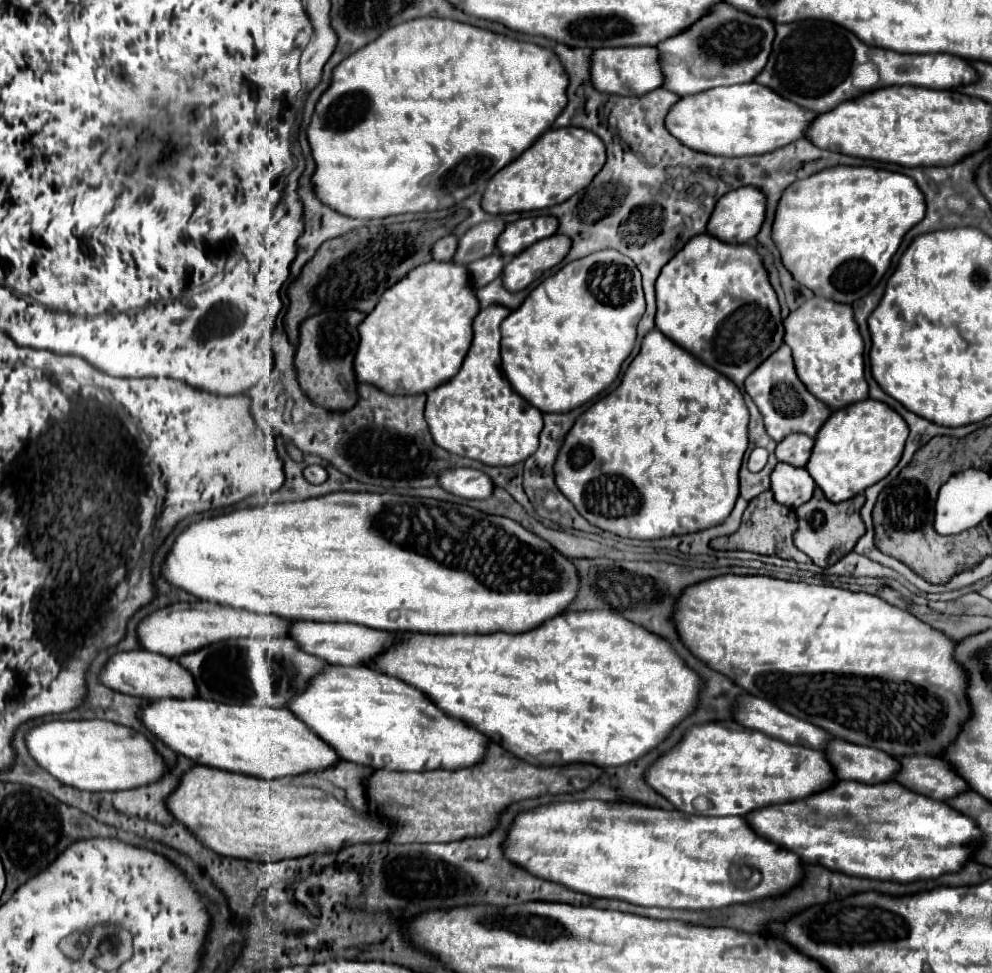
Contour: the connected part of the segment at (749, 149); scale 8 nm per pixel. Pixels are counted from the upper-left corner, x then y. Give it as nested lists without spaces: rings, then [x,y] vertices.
[[[751,83],[715,87],[697,95],[681,97],[665,117],[665,129],[685,147],[709,155],[743,157],[763,155],[779,149],[795,139],[803,137],[807,121],[813,121],[815,113],[781,99],[769,87]]]

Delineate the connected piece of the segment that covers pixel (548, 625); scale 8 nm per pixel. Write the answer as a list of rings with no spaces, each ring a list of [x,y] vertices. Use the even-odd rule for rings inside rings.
[[[613,609],[591,610],[591,611],[565,611],[561,615],[555,615],[553,619],[547,619],[539,627],[535,627],[529,633],[491,633],[491,635],[429,635],[429,633],[415,633],[415,631],[395,631],[393,633],[393,647],[389,651],[377,655],[369,665],[369,669],[375,669],[377,673],[395,677],[405,681],[407,685],[413,685],[423,695],[431,699],[445,715],[451,715],[469,727],[475,727],[485,737],[489,737],[495,743],[501,743],[507,751],[517,755],[519,759],[525,759],[533,765],[567,765],[567,763],[593,763],[601,767],[617,767],[625,765],[629,761],[639,759],[653,747],[657,747],[667,733],[685,719],[697,703],[699,693],[699,677],[695,671],[691,671],[679,655],[669,647],[669,643],[663,643],[663,639],[657,639],[657,635],[649,635],[643,627],[637,627],[635,623],[629,623],[621,613]],[[547,753],[553,753],[553,763],[543,763]]]

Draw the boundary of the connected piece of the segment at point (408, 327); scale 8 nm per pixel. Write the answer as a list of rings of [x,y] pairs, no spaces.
[[[429,261],[417,267],[417,271],[411,271],[405,279],[389,287],[389,291],[381,295],[377,307],[361,323],[361,341],[355,355],[357,381],[373,385],[387,395],[419,395],[441,387],[453,379],[463,365],[473,339],[471,321],[477,313],[479,301],[473,287],[469,287],[469,273],[465,265]]]

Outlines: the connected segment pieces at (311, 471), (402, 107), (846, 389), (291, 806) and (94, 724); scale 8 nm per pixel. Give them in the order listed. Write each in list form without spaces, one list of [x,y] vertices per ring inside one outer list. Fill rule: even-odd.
[[[309,465],[305,471],[303,471],[305,479],[309,483],[323,483],[327,479],[327,471],[321,467],[321,465]]]
[[[413,19],[409,23],[399,23],[397,27],[391,27],[389,31],[385,31],[385,35],[379,35],[379,39],[343,59],[333,69],[331,81],[333,83],[329,85],[329,89],[321,93],[311,115],[311,123],[307,127],[311,157],[317,165],[311,177],[311,185],[323,205],[331,207],[339,215],[361,221],[383,219],[403,213],[437,211],[461,203],[465,197],[475,193],[475,187],[483,187],[497,171],[517,159],[525,149],[535,143],[539,135],[543,135],[545,129],[551,127],[553,119],[557,119],[561,107],[565,105],[565,87],[569,85],[569,79],[565,79],[565,73],[561,71],[561,63],[553,59],[553,51],[545,51],[539,45],[515,41],[505,35],[497,35],[451,19]]]
[[[809,299],[799,309],[789,313],[789,317],[783,321],[783,327],[785,327],[783,341],[793,351],[793,363],[795,363],[797,377],[809,389],[809,393],[813,393],[819,401],[823,401],[833,411],[867,399],[867,381],[863,375],[863,369],[865,369],[863,339],[859,335],[859,329],[857,329],[857,323],[853,319],[853,311],[849,305],[833,303],[831,299]]]
[[[337,761],[317,773],[303,773],[303,775],[269,781],[269,779],[259,779],[243,773],[231,773],[223,769],[195,765],[181,777],[177,789],[169,793],[169,797],[165,799],[165,807],[209,851],[223,857],[275,863],[287,857],[303,857],[309,853],[337,851],[343,845],[385,841],[391,829],[383,819],[377,819],[371,813],[371,809],[367,807],[365,791],[361,787],[361,779],[365,779],[369,771],[373,769],[361,767],[351,761]]]
[[[99,719],[91,721],[47,721],[25,733],[25,745],[35,763],[45,769],[51,777],[61,781],[63,785],[81,789],[81,791],[117,791],[117,789],[133,789],[153,779],[161,779],[165,773],[163,759],[155,753],[153,745],[145,739],[145,735],[135,733],[127,727],[117,727],[115,723],[105,723]]]

